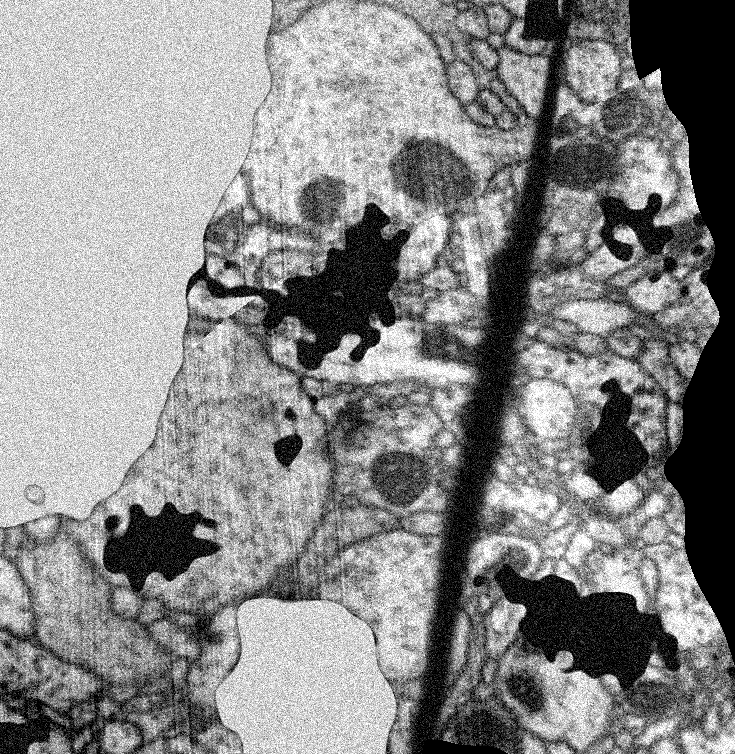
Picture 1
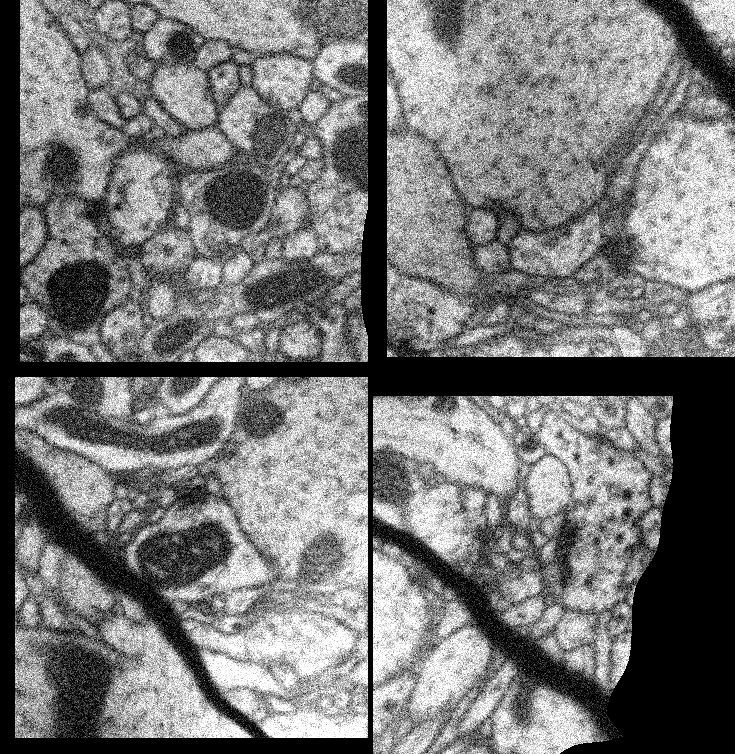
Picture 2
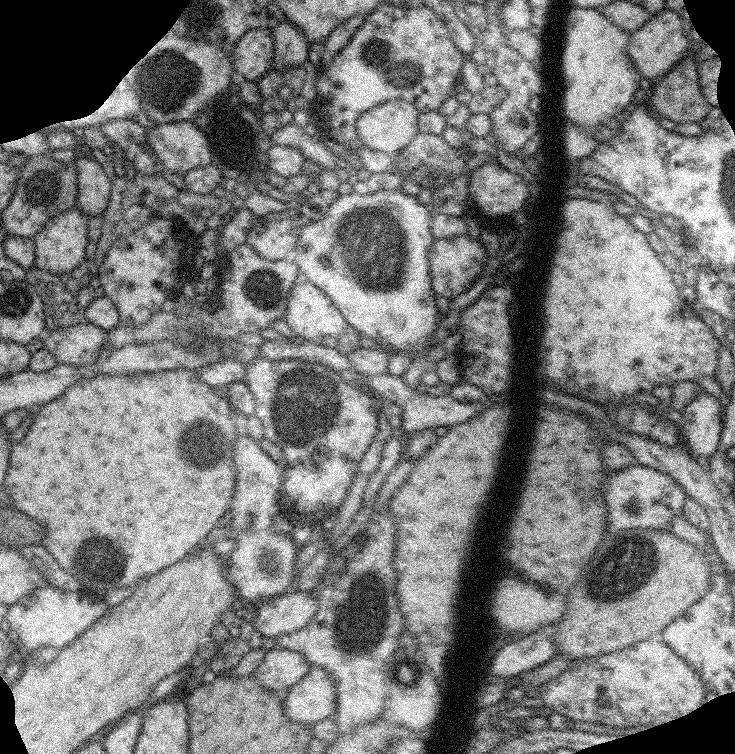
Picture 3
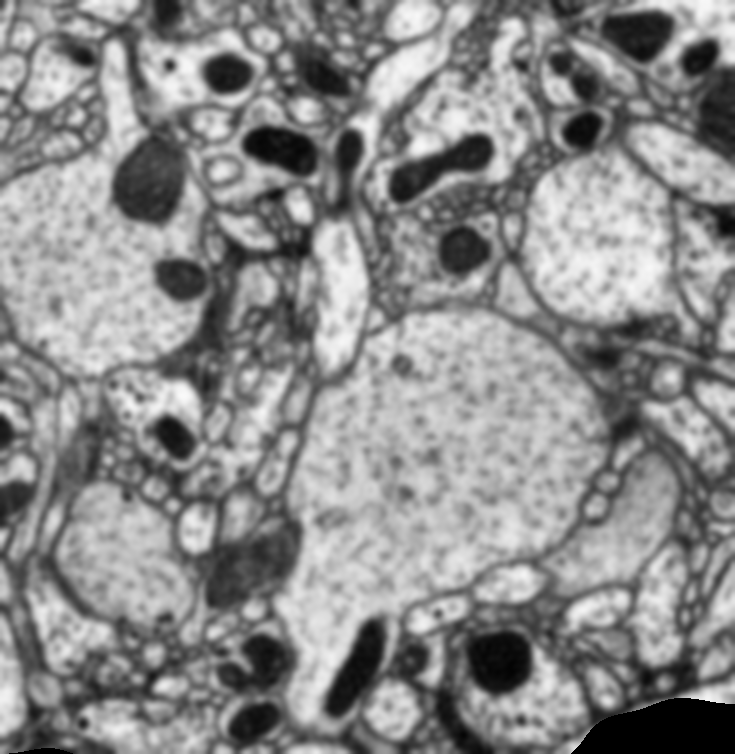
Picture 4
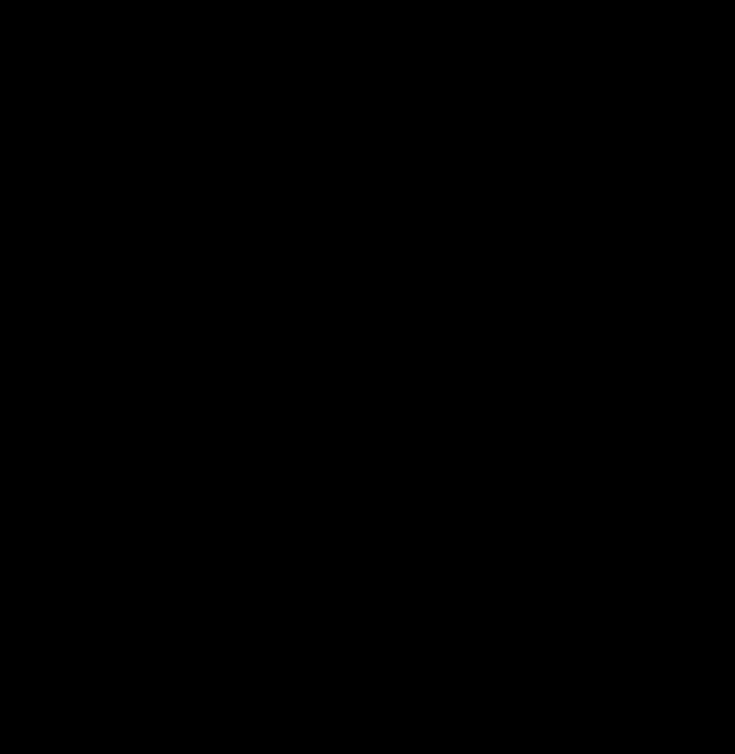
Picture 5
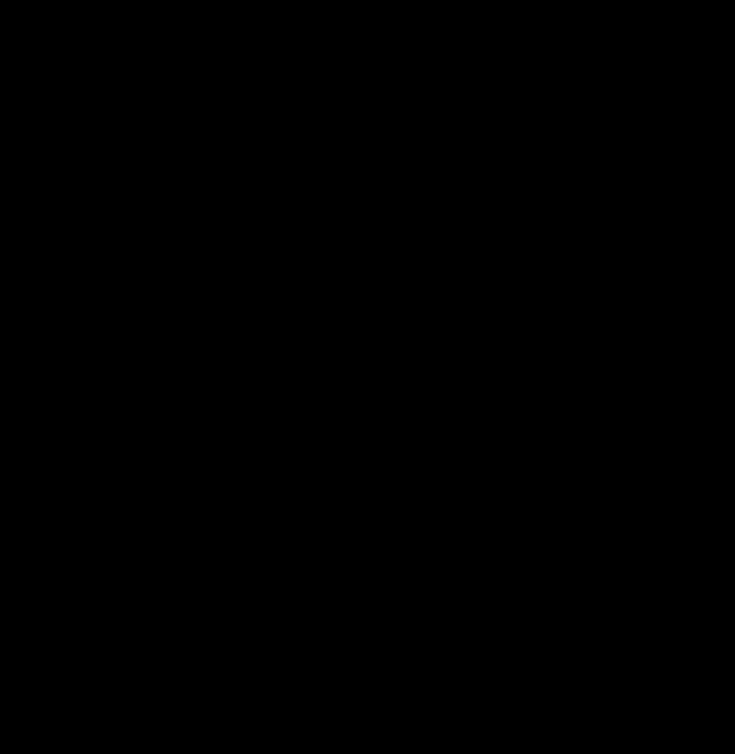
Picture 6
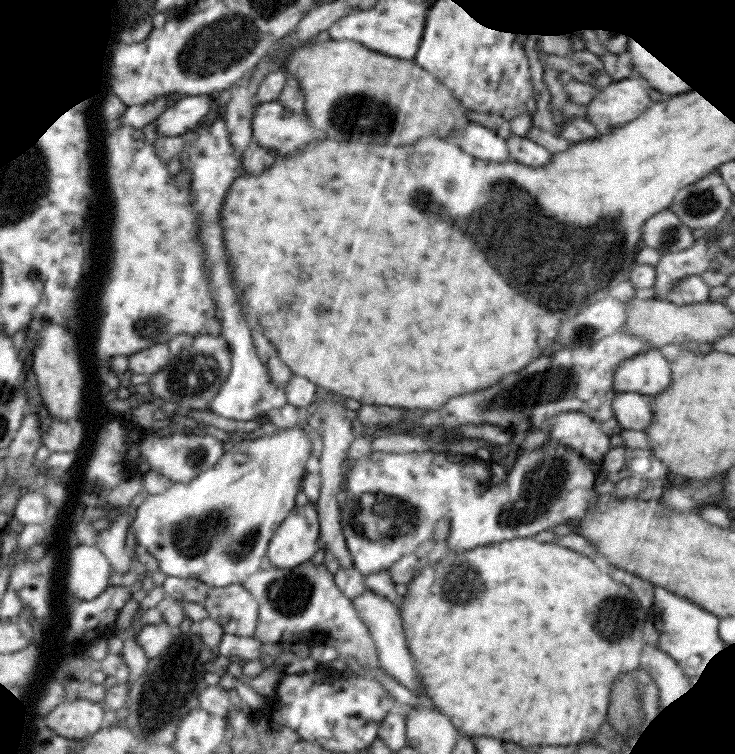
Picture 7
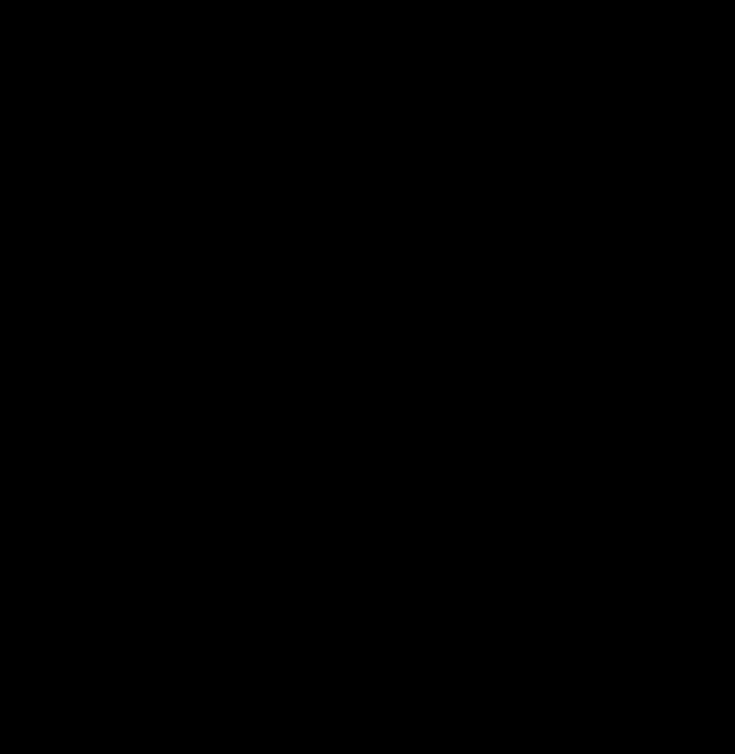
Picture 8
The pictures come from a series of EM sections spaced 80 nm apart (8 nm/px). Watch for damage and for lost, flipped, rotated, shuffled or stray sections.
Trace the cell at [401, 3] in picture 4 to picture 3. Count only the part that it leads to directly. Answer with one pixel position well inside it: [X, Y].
[388, 127]

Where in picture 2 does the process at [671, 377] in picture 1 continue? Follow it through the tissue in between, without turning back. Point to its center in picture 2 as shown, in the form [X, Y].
[638, 420]

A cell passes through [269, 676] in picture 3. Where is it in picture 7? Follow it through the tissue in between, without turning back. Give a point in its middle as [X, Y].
[630, 409]

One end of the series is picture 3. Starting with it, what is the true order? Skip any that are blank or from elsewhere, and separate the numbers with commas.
3, 7, 2, 1, 4

